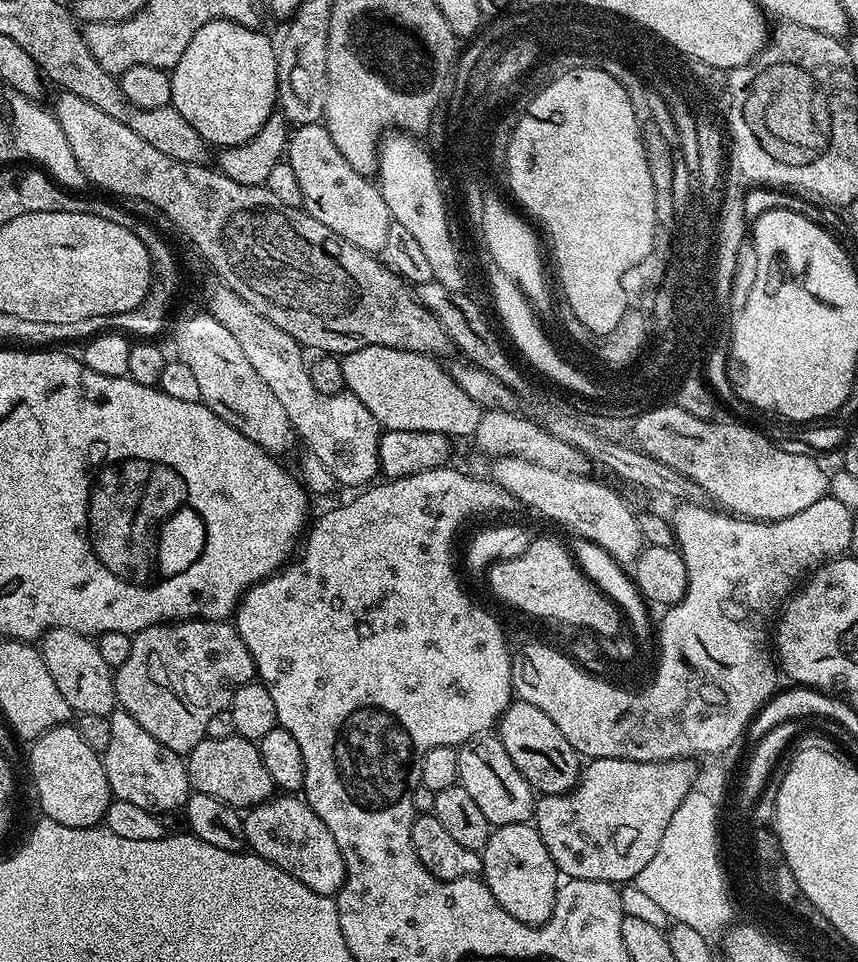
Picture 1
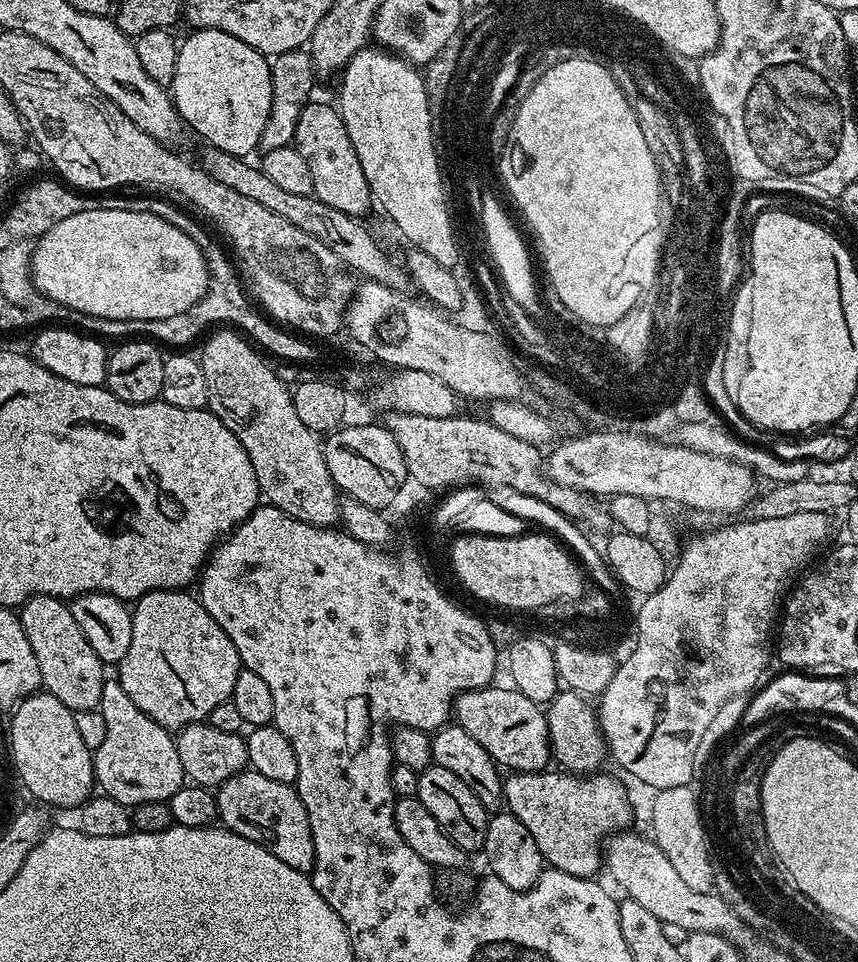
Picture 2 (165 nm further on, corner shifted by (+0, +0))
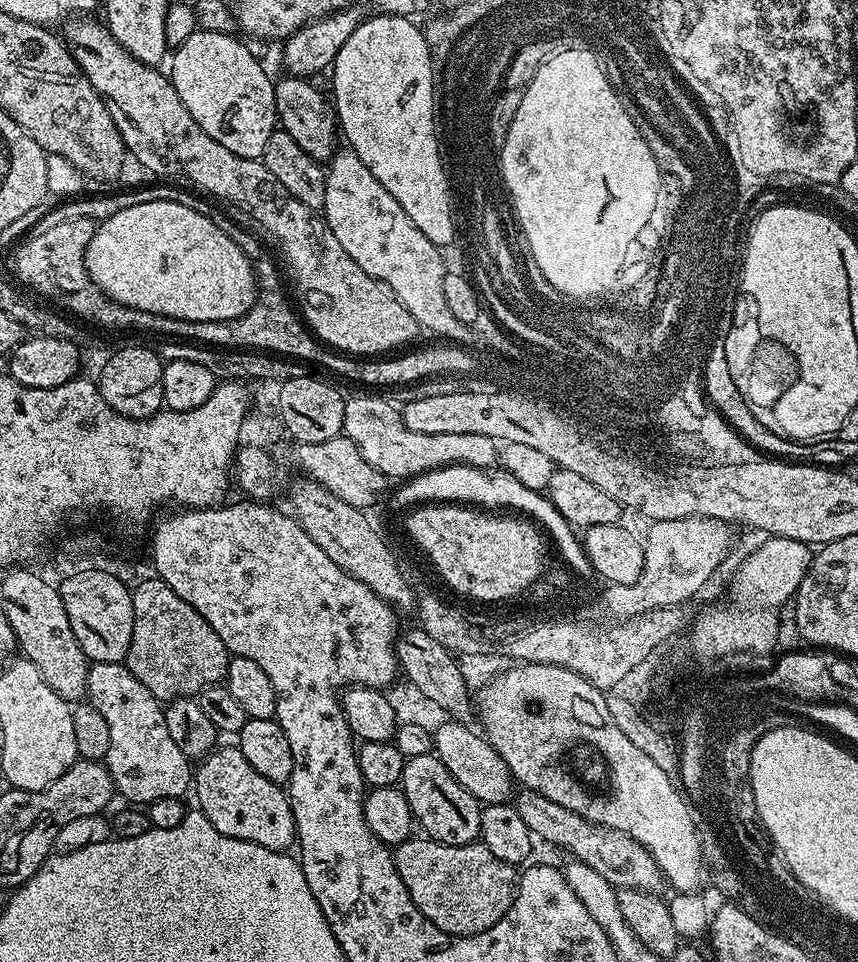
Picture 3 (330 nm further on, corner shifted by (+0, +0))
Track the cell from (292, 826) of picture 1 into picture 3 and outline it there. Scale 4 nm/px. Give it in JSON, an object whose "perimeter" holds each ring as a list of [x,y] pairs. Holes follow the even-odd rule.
{"perimeter":[[[239,746],[217,747],[199,761],[194,772],[195,792],[199,811],[210,818],[214,830],[275,852],[288,852],[291,844],[293,847],[297,843],[296,823],[287,791],[270,782],[270,778],[262,778],[262,774],[242,758]]]}

